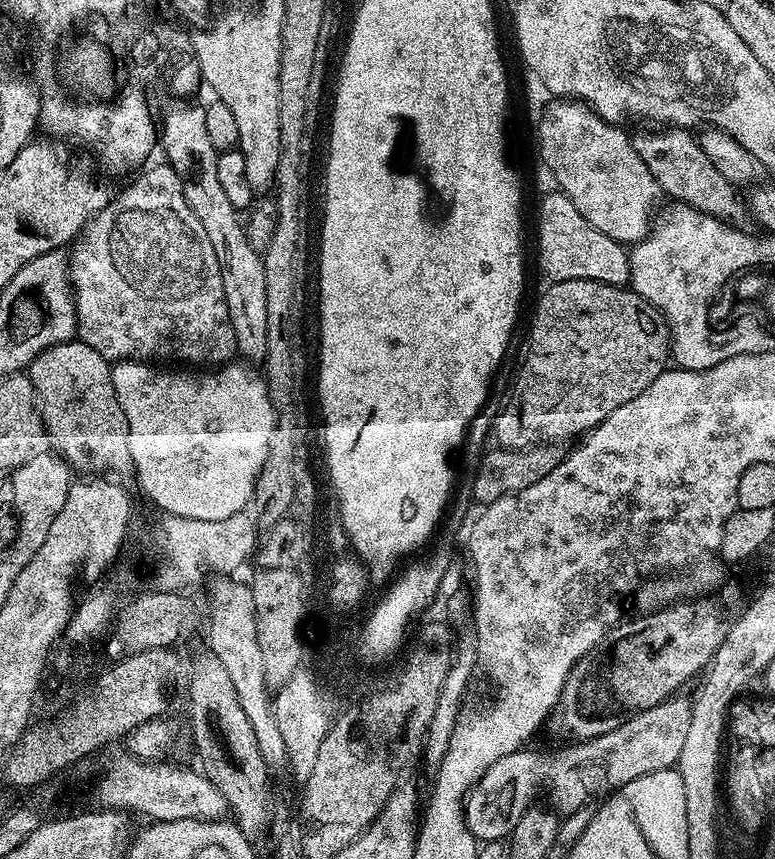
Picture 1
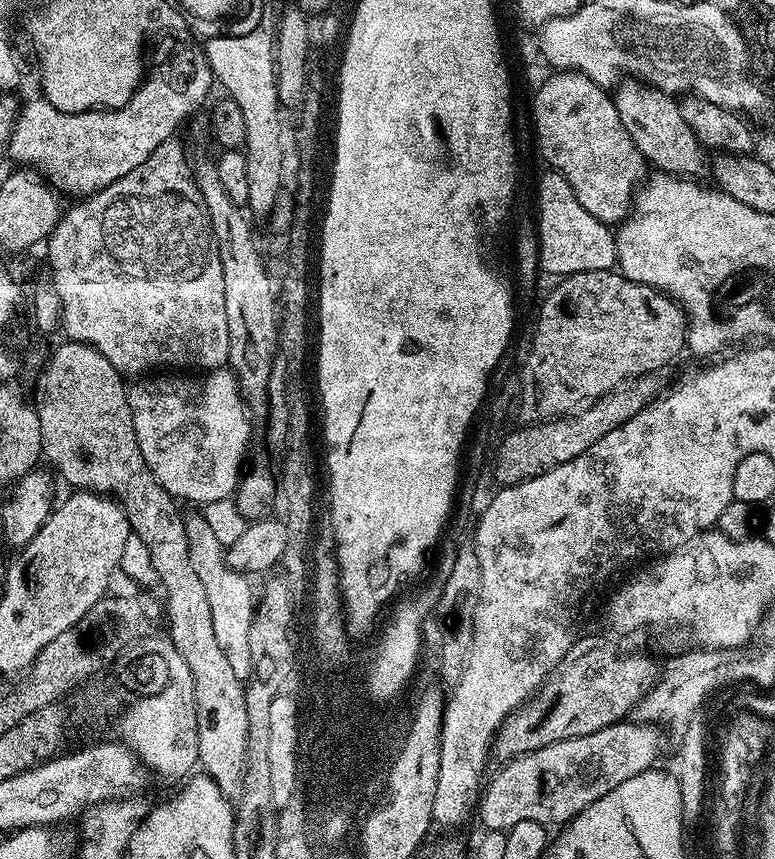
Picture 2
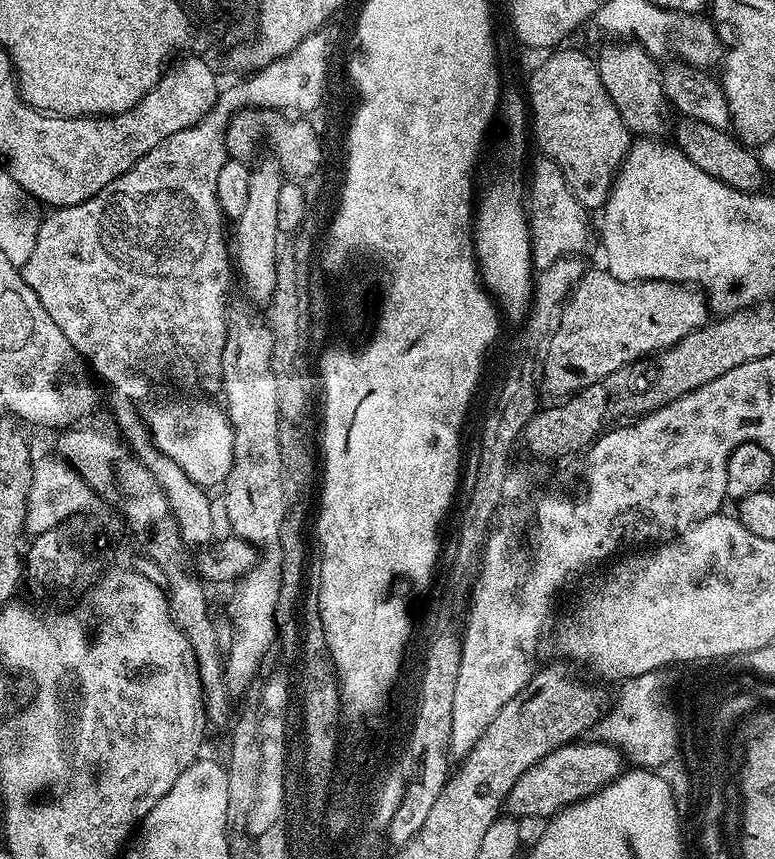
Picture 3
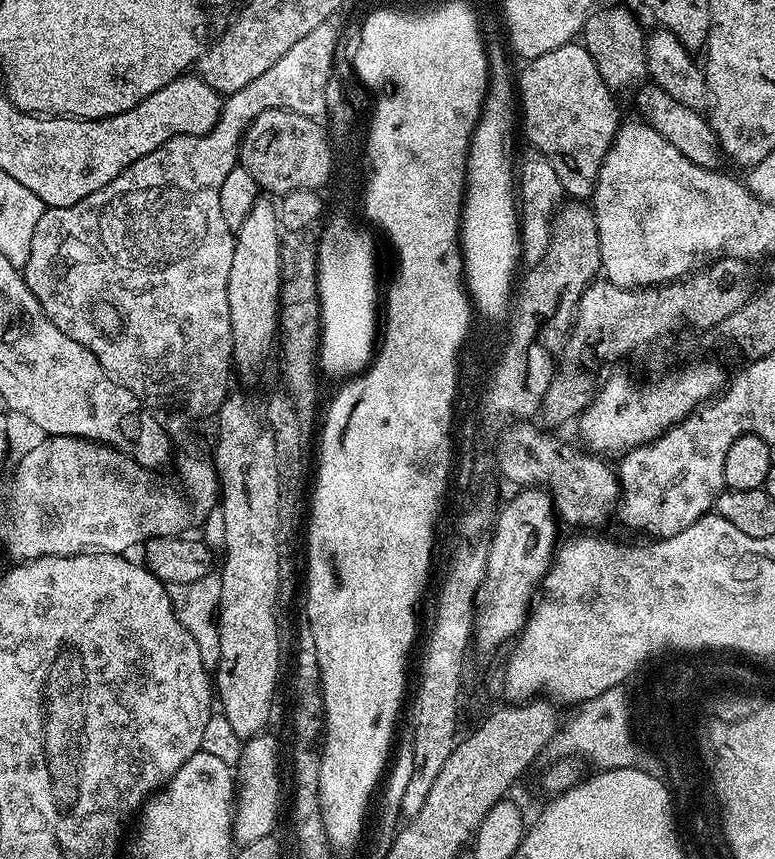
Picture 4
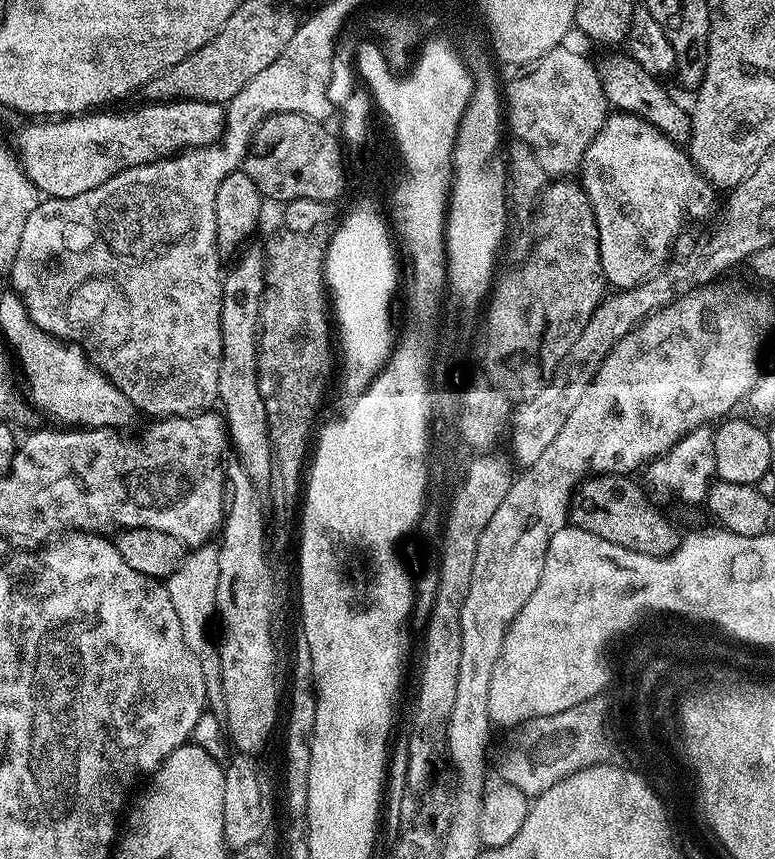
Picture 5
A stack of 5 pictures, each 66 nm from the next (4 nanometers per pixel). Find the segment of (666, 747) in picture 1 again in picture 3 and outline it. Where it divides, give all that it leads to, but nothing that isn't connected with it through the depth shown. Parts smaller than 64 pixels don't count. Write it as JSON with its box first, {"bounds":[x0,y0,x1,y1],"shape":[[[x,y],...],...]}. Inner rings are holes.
{"bounds":[506,742,626,818],"shape":[[[603,742],[584,743],[563,744],[561,748],[546,754],[546,758],[530,766],[530,770],[526,770],[526,774],[522,774],[518,782],[514,782],[506,801],[507,811],[512,811],[513,813],[509,813],[516,818],[521,818],[520,816],[551,818],[563,808],[569,808],[571,804],[585,800],[587,796],[593,796],[621,775],[626,761],[620,749]]]}

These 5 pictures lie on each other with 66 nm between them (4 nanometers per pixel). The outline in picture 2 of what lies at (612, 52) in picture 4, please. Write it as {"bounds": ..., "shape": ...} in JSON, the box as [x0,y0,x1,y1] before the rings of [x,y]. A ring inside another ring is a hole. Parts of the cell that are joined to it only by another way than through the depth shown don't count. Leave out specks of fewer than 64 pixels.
{"bounds":[614,82,705,178],"shape":[[[628,82],[617,87],[614,99],[618,118],[622,118],[622,126],[626,126],[626,134],[634,138],[634,146],[655,171],[681,178],[700,178],[703,172],[705,175],[705,149],[697,140],[694,130],[682,118],[680,104],[675,99],[640,82]]]}

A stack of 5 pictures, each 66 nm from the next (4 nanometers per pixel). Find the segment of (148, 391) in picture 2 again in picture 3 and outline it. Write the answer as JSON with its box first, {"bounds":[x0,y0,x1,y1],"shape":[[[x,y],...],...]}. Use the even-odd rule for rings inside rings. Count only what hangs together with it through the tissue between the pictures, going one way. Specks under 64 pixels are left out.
{"bounds":[143,398,234,490],"shape":[[[212,398],[196,399],[200,400],[164,400],[161,404],[154,405],[149,412],[143,413],[144,423],[148,426],[148,433],[152,435],[156,449],[166,458],[170,458],[170,462],[176,462],[193,483],[205,490],[219,489],[232,469],[234,458],[232,427],[228,421],[227,411],[219,403],[216,405]]]}

